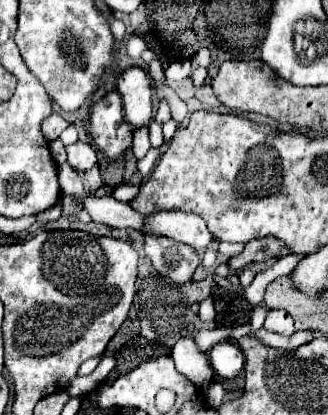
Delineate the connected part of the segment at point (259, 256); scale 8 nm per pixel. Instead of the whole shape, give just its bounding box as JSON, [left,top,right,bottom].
[228,238,290,274]

